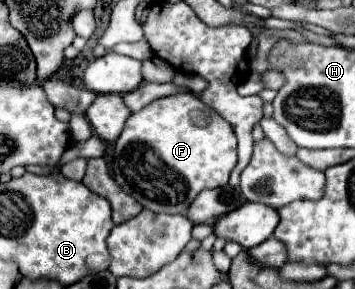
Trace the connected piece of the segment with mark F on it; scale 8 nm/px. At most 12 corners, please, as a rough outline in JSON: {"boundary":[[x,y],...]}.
{"boundary":[[195,94],[153,100],[113,178],[153,212],[227,186],[237,138]]}

